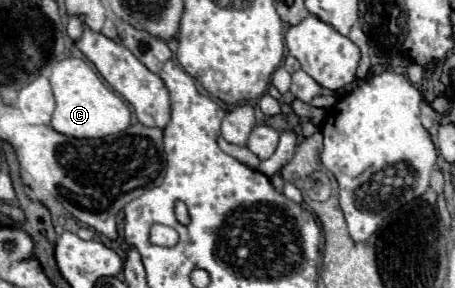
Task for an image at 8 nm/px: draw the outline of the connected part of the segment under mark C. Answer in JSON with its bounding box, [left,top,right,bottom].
[50,58,130,138]

